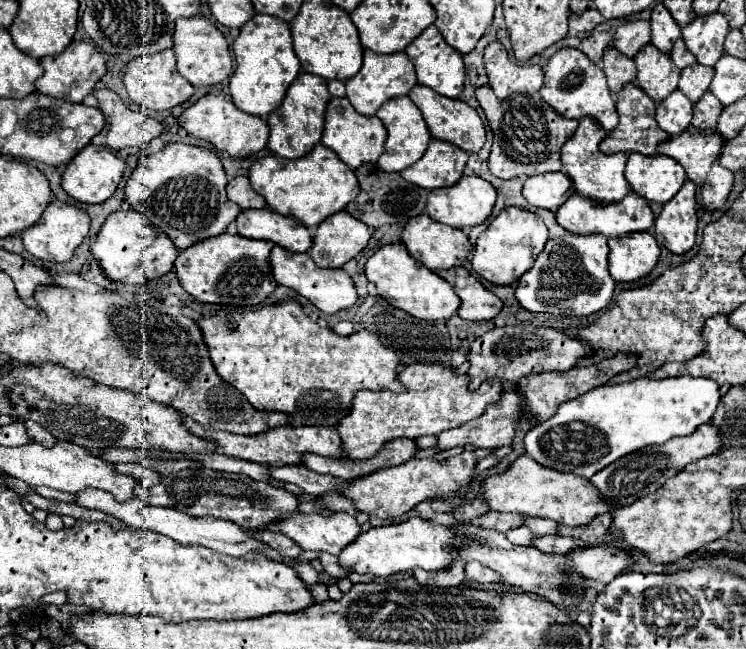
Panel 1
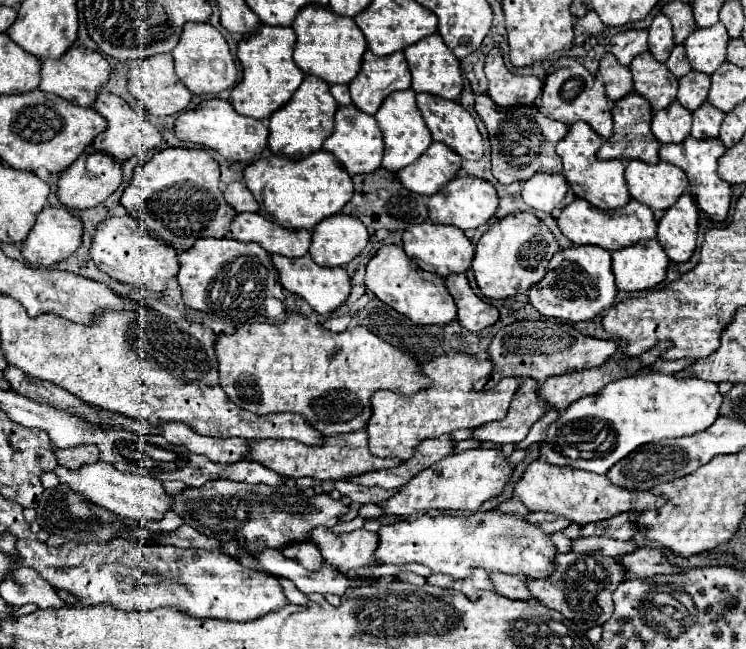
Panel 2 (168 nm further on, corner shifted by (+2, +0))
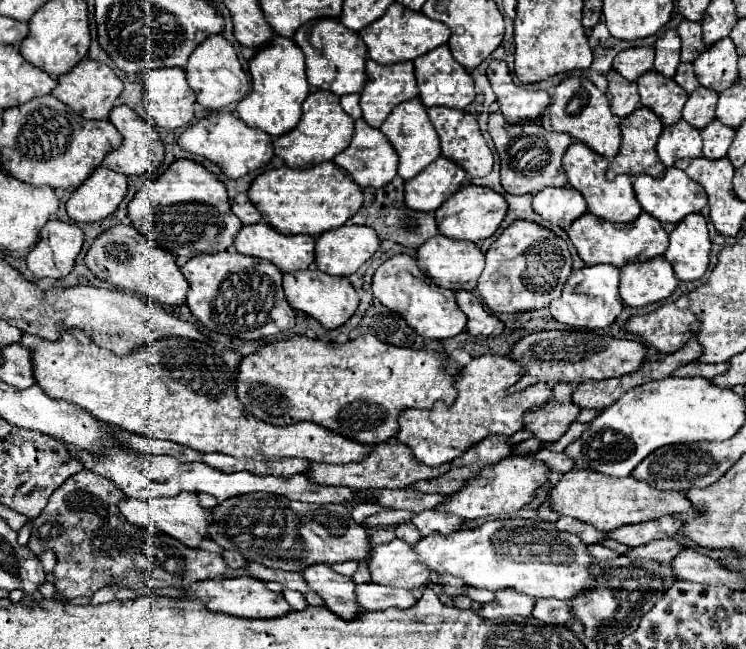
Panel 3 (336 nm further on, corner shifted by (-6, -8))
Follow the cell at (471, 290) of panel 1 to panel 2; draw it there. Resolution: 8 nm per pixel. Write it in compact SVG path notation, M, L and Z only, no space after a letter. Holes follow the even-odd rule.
M450 274L444 278L444 282L448 292L456 300L458 322L462 324L462 328L480 332L498 320L498 310L492 304L484 302L478 294L474 294L466 274Z

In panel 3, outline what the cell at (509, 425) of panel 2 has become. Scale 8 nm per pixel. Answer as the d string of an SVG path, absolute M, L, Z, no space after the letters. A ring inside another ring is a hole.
M556 384L552 400L544 408L526 414L526 428L530 428L536 438L546 442L556 442L558 438L562 438L580 414L580 406L574 406L570 398L572 392L574 386Z

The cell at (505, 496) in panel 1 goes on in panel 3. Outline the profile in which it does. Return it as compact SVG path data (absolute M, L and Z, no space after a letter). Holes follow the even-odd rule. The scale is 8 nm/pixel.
M572 470L564 474L556 486L550 490L552 510L560 516L574 516L582 522L598 526L600 530L616 530L626 524L640 524L648 520L656 520L662 516L686 516L692 518L698 514L692 502L686 498L686 492L676 490L658 490L646 482L636 478L608 478L606 474L598 474L594 470Z

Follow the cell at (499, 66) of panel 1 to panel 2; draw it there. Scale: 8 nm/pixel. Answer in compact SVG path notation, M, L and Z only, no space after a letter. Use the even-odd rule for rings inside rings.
M492 48L486 56L486 78L488 78L488 96L498 106L516 106L516 104L534 104L536 96L542 92L542 82L536 76L512 74L498 48Z

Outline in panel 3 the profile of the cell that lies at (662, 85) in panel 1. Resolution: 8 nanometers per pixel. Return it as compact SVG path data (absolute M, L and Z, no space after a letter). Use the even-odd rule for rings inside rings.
M646 72L636 80L636 84L640 92L640 104L650 108L664 122L664 126L670 126L682 118L688 92L672 78L666 78L658 72Z

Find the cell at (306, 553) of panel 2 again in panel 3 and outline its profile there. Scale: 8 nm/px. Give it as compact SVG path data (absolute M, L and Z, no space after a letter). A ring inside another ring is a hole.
M326 564L306 568L304 578L308 586L326 602L326 608L340 618L356 618L362 612L356 602L356 584L352 578L336 574Z

